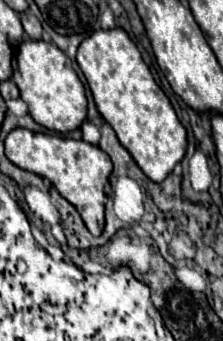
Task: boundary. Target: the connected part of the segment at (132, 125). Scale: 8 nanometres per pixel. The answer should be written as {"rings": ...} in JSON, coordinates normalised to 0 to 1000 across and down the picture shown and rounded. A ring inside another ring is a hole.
{"rings":[[[547,82],[430,88],[368,117],[341,176],[395,235],[439,328],[511,375],[538,422],[682,534],[726,534],[834,452],[834,381],[753,282],[691,240],[610,129]]]}

